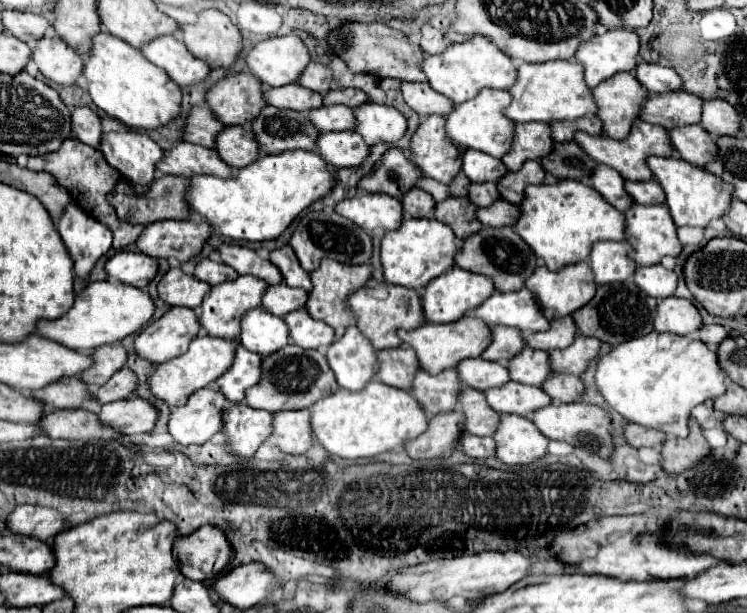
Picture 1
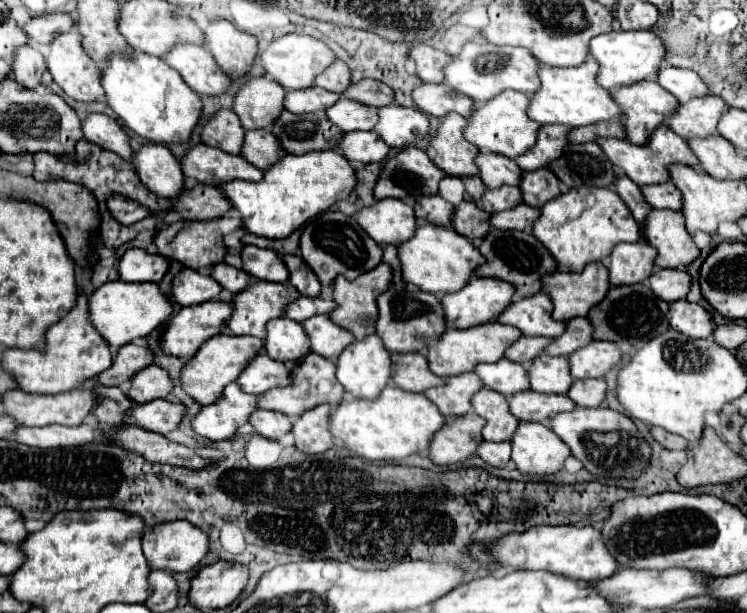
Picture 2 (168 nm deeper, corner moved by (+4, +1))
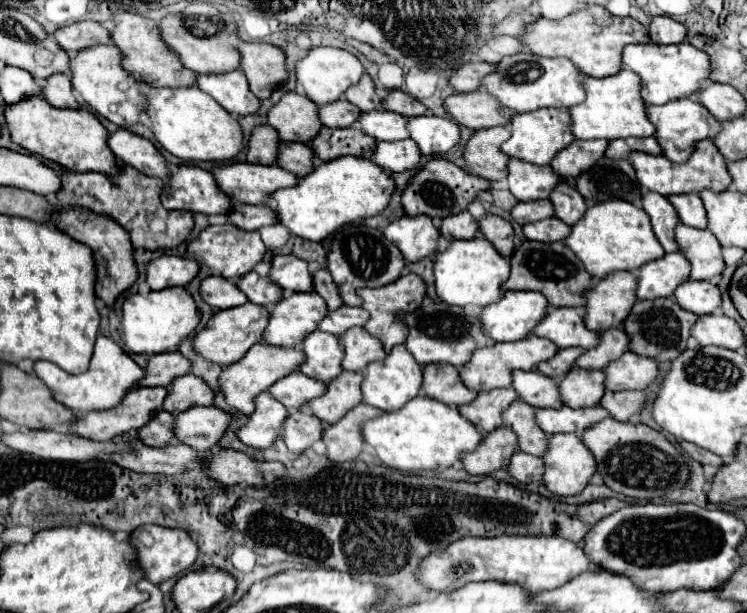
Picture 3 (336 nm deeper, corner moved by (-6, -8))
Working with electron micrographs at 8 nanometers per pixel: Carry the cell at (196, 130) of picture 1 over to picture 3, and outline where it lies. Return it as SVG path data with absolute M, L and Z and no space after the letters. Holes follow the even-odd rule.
M268 125L254 127L250 133L248 149L246 149L246 161L260 163L260 165L272 165L276 159L276 149L278 149L276 131Z

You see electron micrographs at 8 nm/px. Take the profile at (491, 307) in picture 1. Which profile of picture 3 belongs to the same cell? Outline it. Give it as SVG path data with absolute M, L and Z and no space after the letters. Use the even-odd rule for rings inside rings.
M550 307L550 311L534 327L536 337L550 339L556 347L596 347L598 333L584 327L584 307Z

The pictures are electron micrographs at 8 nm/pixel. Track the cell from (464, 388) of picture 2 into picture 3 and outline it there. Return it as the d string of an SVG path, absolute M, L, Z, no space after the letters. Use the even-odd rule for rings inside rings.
M510 387L508 389L480 391L472 403L458 407L458 411L464 415L464 419L468 419L480 431L488 433L488 431L494 431L496 427L502 425L500 413L516 399L518 399L518 395Z

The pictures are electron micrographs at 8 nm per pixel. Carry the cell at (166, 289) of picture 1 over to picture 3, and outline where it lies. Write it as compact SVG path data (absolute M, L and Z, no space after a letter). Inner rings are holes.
M210 275L200 283L200 297L206 301L212 309L230 309L246 303L246 295L236 287L234 281L228 281L224 277Z

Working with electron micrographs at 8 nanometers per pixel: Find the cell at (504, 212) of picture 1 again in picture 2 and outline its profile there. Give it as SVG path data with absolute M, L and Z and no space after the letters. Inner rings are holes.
M518 204L516 208L492 214L490 222L494 228L500 230L530 230L538 216L540 216L538 208L532 208L528 204Z

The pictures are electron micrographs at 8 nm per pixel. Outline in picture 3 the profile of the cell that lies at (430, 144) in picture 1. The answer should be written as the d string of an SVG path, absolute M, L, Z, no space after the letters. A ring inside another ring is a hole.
M500 125L474 131L474 135L468 139L462 151L464 169L476 173L478 177L490 183L506 179L508 155L500 153L500 143L506 141L508 137L510 137L510 129Z

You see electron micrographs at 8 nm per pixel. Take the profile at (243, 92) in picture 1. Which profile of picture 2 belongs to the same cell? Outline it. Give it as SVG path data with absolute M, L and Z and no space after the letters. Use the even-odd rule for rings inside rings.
M250 78L234 100L234 112L246 130L266 128L284 110L284 94L286 90L274 80Z

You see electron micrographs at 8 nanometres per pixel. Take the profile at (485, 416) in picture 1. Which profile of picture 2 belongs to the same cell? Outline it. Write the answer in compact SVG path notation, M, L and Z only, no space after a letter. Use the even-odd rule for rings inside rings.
M482 388L478 394L474 394L472 406L474 412L486 420L486 426L482 430L484 440L492 440L492 442L510 440L520 424L520 420L510 412L506 396L490 388Z

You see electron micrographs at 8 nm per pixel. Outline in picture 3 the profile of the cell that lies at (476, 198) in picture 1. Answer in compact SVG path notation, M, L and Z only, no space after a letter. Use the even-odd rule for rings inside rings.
M548 199L528 201L528 203L516 203L510 209L510 215L520 225L532 223L532 221L540 221L540 219L548 219L548 217L552 217L552 203Z

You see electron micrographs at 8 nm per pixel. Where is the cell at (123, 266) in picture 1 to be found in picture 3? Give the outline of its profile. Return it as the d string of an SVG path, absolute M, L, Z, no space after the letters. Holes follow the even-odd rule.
M160 255L152 259L146 267L146 281L154 291L166 287L184 287L198 273L198 263L194 259L176 257L176 255Z

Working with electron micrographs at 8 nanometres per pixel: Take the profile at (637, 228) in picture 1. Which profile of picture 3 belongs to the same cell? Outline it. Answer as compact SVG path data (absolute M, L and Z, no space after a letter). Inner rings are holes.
M678 223L674 229L674 239L680 253L684 253L684 257L690 261L690 279L712 279L722 273L724 261L720 243L716 243L716 237L710 231Z

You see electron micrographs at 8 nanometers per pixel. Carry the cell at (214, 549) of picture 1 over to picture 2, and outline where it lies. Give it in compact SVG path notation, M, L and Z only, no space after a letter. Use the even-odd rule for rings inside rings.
M172 520L162 522L154 528L148 528L142 534L142 548L144 556L152 570L166 570L166 572L188 572L192 570L208 552L208 536L200 528L192 526L186 520Z

